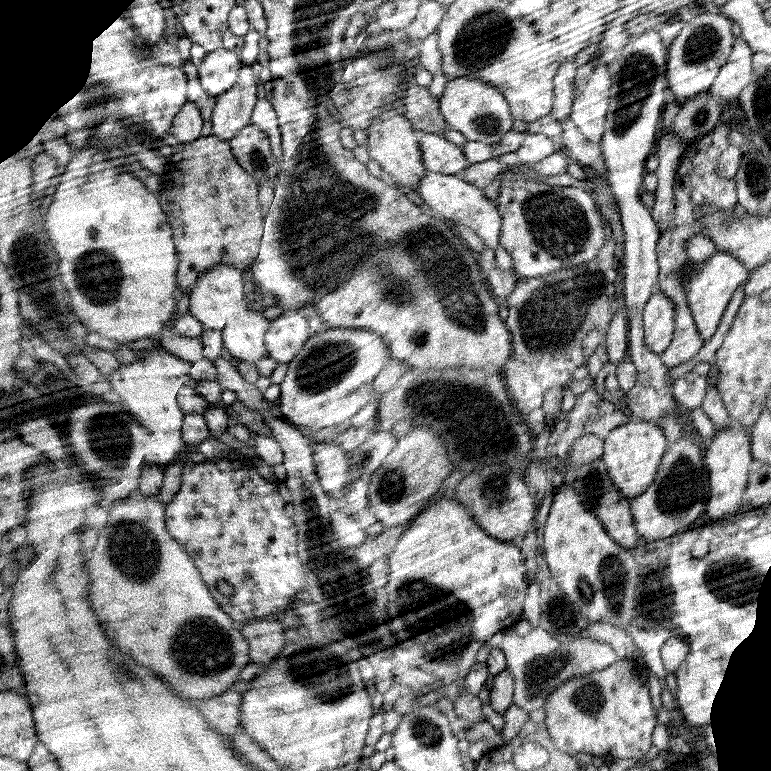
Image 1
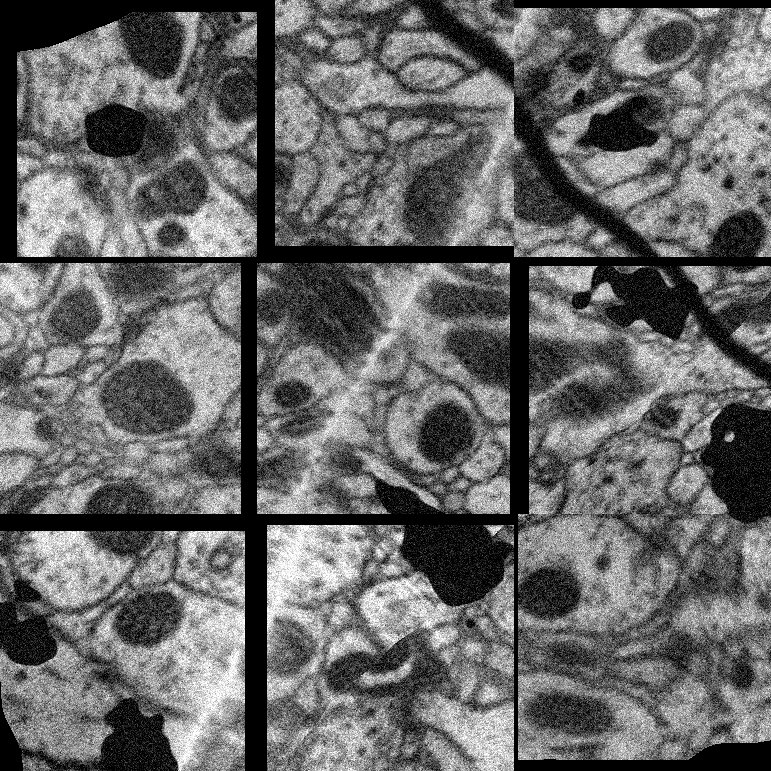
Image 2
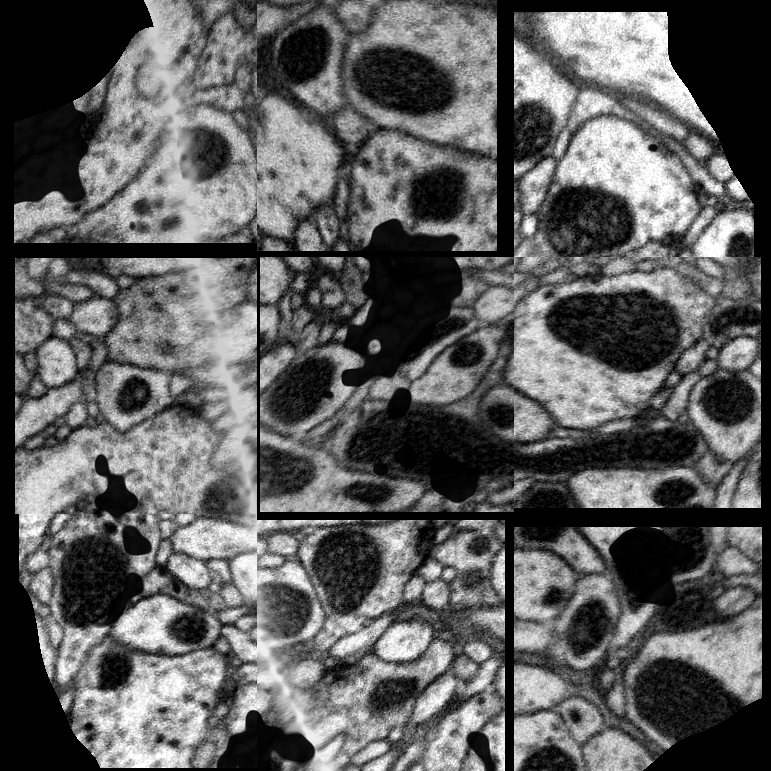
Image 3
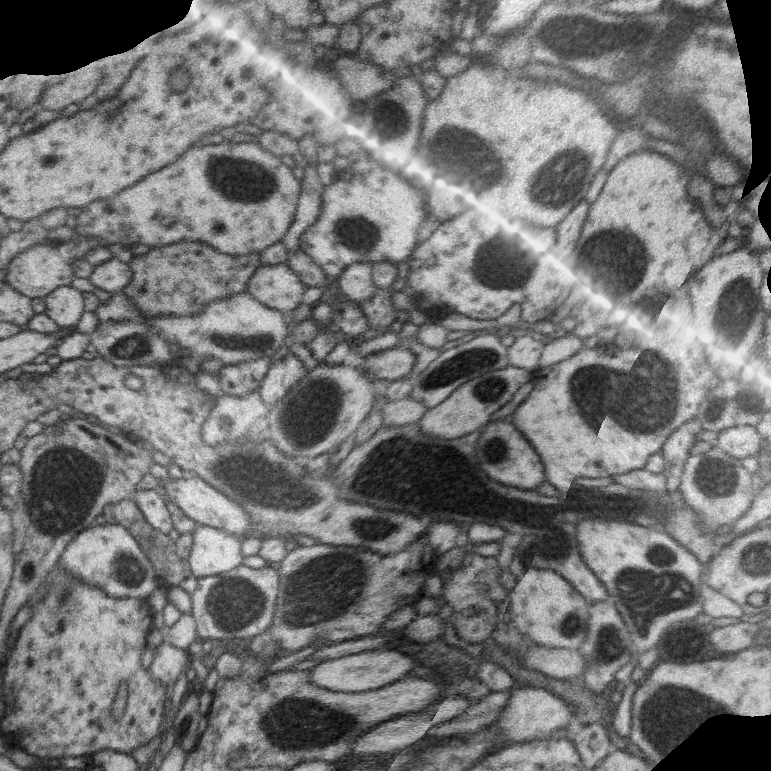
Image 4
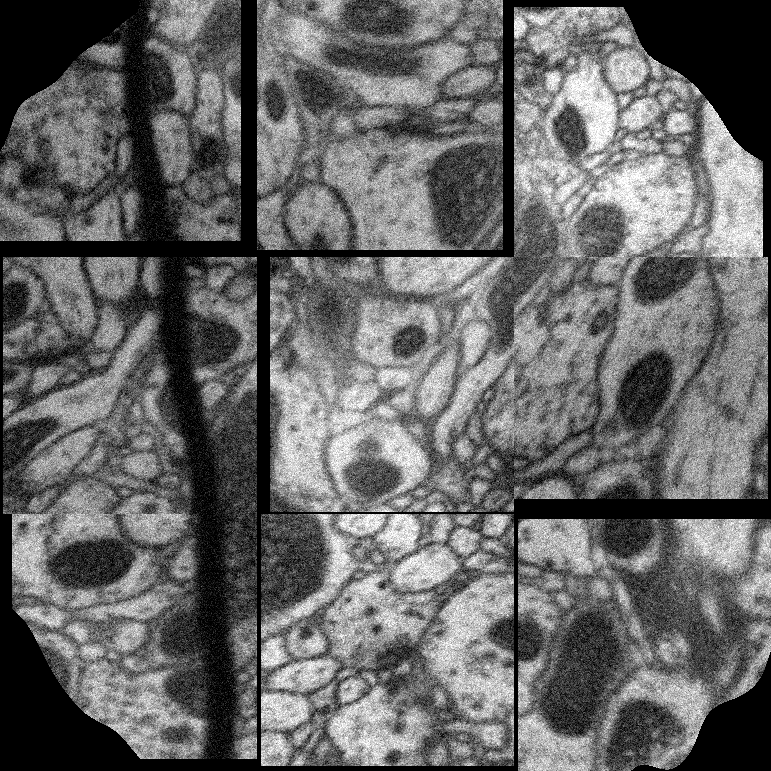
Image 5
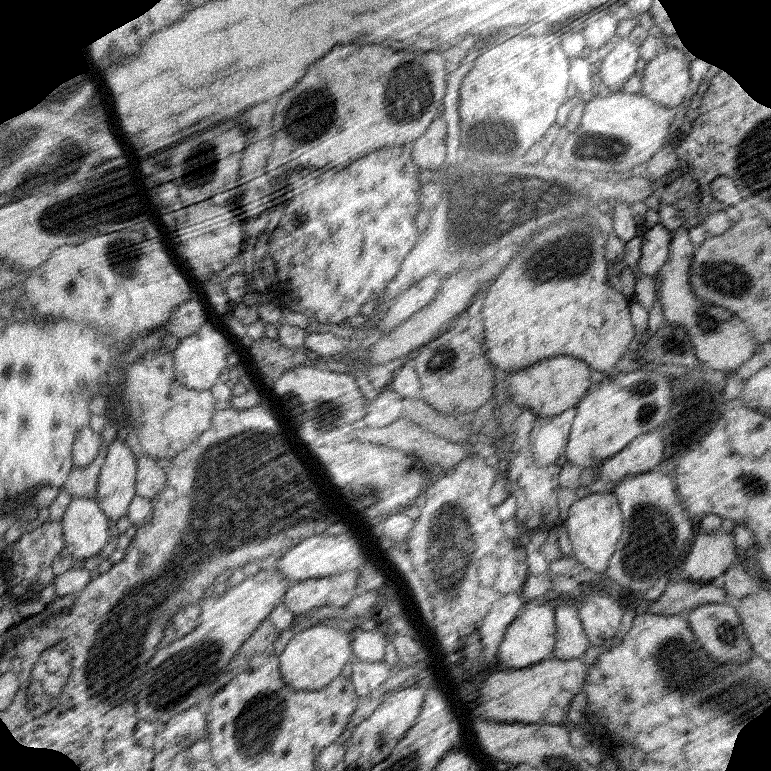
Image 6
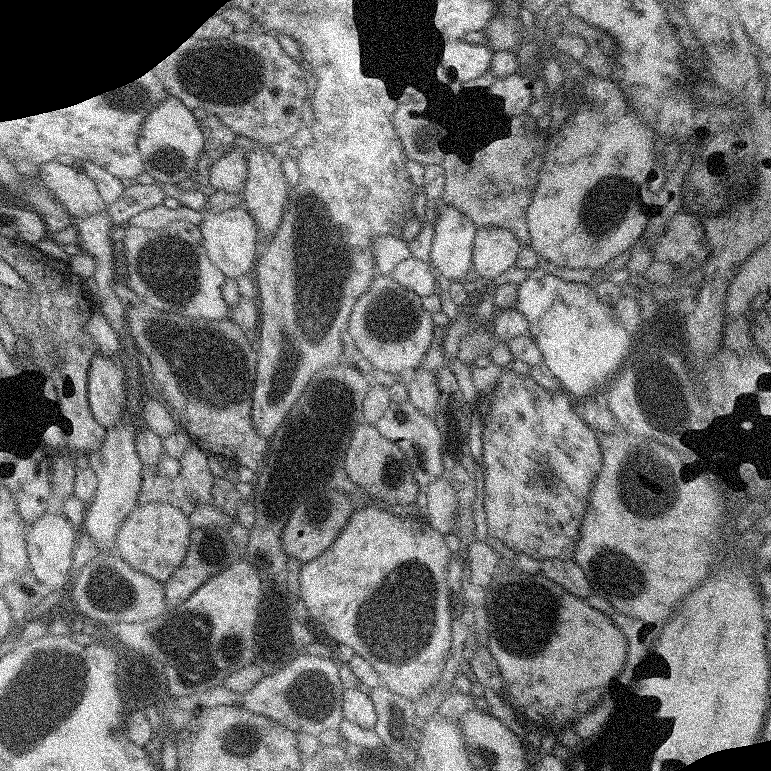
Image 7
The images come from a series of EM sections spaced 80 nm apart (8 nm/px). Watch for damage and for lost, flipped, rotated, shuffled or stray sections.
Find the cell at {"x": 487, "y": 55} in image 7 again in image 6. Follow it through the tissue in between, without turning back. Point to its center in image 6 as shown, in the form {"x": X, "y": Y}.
{"x": 84, "y": 528}

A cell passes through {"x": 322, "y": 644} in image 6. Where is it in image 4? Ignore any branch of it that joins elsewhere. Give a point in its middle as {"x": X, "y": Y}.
{"x": 116, "y": 558}

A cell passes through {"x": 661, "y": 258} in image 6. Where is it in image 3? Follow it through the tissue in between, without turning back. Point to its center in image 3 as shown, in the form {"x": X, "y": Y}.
{"x": 739, "y": 354}

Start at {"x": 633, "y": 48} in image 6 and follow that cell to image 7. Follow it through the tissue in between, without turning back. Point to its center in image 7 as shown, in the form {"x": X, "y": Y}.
{"x": 489, "y": 742}

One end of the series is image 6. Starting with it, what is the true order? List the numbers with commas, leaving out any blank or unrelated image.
6, 5, 1, 2, 7, 3, 4

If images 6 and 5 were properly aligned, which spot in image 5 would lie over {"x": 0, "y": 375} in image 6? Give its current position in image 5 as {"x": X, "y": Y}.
{"x": 418, "y": 753}

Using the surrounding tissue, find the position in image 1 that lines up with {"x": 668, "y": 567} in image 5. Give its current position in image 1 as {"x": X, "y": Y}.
{"x": 64, "y": 427}

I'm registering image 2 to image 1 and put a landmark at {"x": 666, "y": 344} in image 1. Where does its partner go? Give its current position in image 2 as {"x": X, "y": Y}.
{"x": 407, "y": 65}

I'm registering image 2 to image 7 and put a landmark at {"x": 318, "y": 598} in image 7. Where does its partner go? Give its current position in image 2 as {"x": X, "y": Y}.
{"x": 172, "y": 322}

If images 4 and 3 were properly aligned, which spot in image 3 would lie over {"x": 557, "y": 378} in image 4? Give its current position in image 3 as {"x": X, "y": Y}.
{"x": 530, "y": 320}

